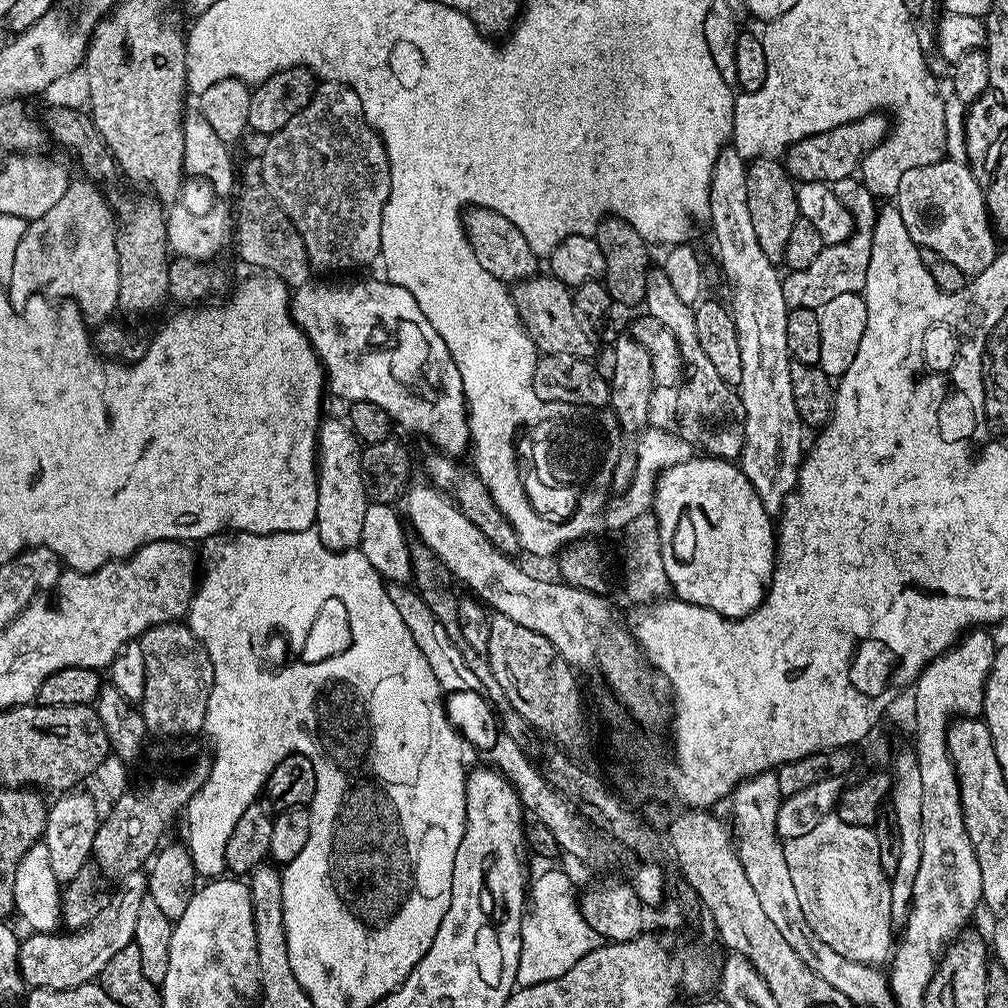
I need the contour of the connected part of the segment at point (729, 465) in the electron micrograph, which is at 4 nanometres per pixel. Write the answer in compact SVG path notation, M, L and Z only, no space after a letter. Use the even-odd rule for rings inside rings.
M696 454L688 461L670 466L668 469L659 473L656 478L656 490L653 494L651 511L656 515L658 534L661 536L662 561L666 568L666 578L669 579L669 589L674 593L675 599L685 600L694 606L709 608L731 620L742 619L742 617L750 614L759 604L764 602L764 596L768 593L768 585L772 583L772 570L776 566L777 533L774 531L773 517L762 506L762 502L758 498L754 486L750 486L750 482L746 478L744 471L733 463L733 461Z

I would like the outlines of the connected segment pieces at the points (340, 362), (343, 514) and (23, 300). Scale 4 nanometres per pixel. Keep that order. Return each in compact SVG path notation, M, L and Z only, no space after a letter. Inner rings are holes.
M313 278L302 286L298 286L291 293L290 303L292 306L292 316L296 319L297 326L304 331L306 338L314 346L314 350L318 354L321 364L324 365L326 384L330 389L331 395L333 392L334 395L341 396L344 402L351 402L353 400L357 400L358 402L374 402L376 406L382 406L386 410L393 425L400 427L401 424L408 432L421 432L432 443L431 447L433 449L445 454L460 454L456 452L467 453L470 448L468 438L468 404L464 400L462 374L458 374L458 366L454 362L454 358L450 354L446 342L442 342L442 334L438 334L438 330L434 330L434 326L430 326L426 314L422 314L422 306L418 306L418 302L414 298L414 294L410 294L410 290L406 290L397 284L391 284L387 278L379 279L344 280L341 284L327 284L324 281L327 279Z
M325 417L317 436L318 504L313 508L313 521L319 540L332 552L346 552L359 547L363 519L370 503L361 474L362 442L351 425L341 417Z
M87 178L73 179L66 194L42 218L27 221L27 228L14 255L14 266L6 281L8 300L12 307L20 310L29 303L31 296L49 292L52 298L63 298L77 304L89 325L100 324L118 308L118 246L116 229L118 216L108 205L109 197L103 188Z

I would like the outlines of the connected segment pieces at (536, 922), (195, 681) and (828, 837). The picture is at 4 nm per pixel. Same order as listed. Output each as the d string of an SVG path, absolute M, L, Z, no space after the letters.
M552 868L544 872L530 884L530 903L520 927L520 957L518 958L518 974L516 982L519 987L534 986L538 982L550 982L574 962L590 954L602 943L602 938L586 922L580 913L579 903L564 900L564 876L558 869Z
M187 623L159 624L146 630L138 641L146 658L146 690L138 709L147 731L156 738L192 738L204 726L206 706L214 682L214 666L206 646L188 629Z
M829 814L826 819L818 822L818 826L814 826L814 830L809 830L800 838L787 841L784 844L784 853L786 854L786 866L790 866L790 879L794 881L794 891L798 894L798 903L802 906L802 910L806 914L806 922L810 922L814 934L818 934L818 938L822 938L822 942L826 942L826 946L830 946L830 950L836 950L838 954L842 954L842 958L850 958L854 962L863 964L883 965L883 960L885 963L889 959L894 948L894 932L892 936L894 925L890 918L890 876L889 873L882 870L875 831L872 828L850 826L846 822L842 822L839 815Z

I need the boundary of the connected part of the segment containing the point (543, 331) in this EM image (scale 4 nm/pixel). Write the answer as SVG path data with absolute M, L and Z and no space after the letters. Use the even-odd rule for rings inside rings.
M537 274L528 280L519 281L511 292L512 300L516 303L515 315L536 343L537 353L570 354L585 358L593 355L592 340L588 337L589 329L576 311L568 285L554 279L551 274Z

